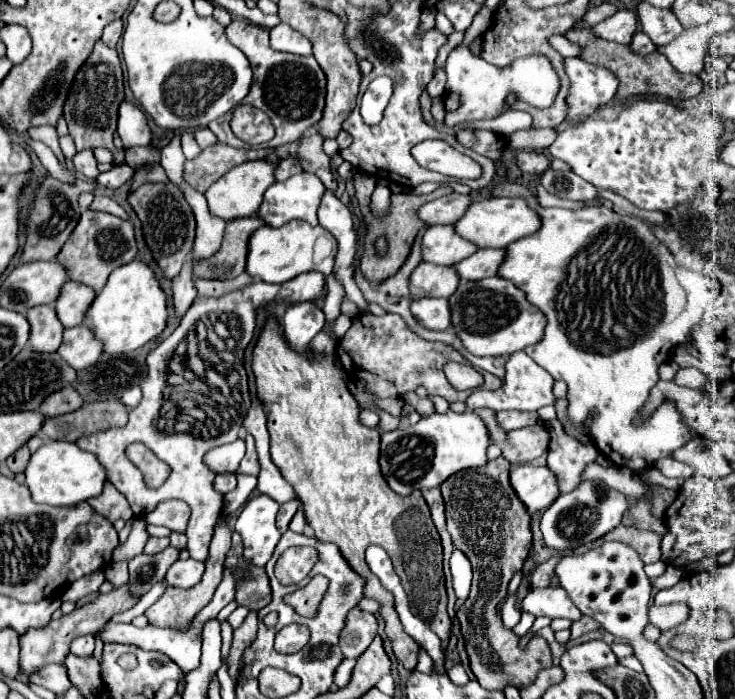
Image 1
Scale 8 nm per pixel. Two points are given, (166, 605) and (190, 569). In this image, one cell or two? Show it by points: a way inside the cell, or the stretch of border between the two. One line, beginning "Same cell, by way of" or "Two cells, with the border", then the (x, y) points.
Two cells, with the border (167, 586), (182, 589), (193, 587), (203, 579), (207, 569), (206, 563)

